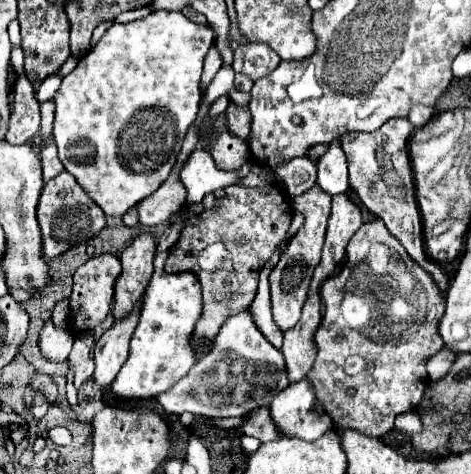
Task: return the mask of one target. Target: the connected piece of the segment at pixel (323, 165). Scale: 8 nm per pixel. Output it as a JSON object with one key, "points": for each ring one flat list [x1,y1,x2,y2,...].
{"points":[[332,141,328,153,318,161,318,181,316,183,330,195,346,193,350,189,346,157,338,141]]}

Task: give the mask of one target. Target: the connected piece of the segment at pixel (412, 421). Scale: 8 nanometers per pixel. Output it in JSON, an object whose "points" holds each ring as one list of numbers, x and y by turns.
{"points":[[414,411,402,413,400,417,396,417,396,429,400,429,400,431,406,433,406,435,418,433,418,431,420,431,420,419,416,417]]}

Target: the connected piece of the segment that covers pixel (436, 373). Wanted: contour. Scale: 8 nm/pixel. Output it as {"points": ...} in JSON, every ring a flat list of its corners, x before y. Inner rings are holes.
{"points":[[442,349,440,353,436,353,430,361,428,361,428,375,432,381,438,381,450,367,454,361,454,353,448,353,446,349]]}

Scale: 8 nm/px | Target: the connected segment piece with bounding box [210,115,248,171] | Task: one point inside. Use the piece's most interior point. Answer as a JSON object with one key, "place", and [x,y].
{"place":[229,152]}

